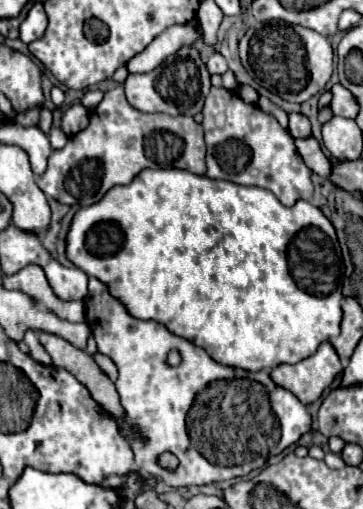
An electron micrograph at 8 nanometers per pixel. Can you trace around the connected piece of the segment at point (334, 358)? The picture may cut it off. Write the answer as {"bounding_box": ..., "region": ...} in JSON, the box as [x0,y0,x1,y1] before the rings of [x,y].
{"bounding_box":[270,341,342,405],"region":[[[324,341],[318,351],[294,365],[278,365],[270,377],[276,385],[292,391],[304,405],[316,401],[334,377],[342,371],[340,359],[332,343]]]}

